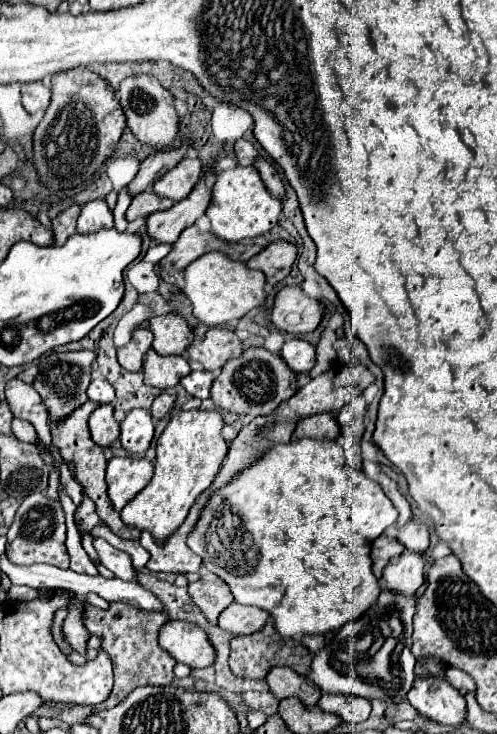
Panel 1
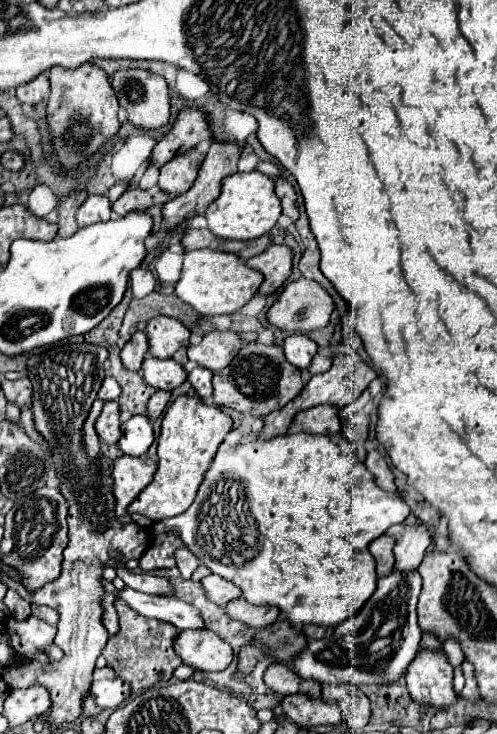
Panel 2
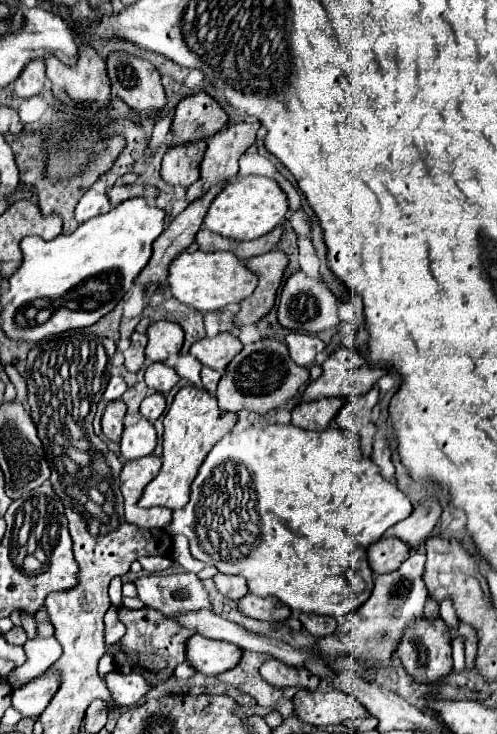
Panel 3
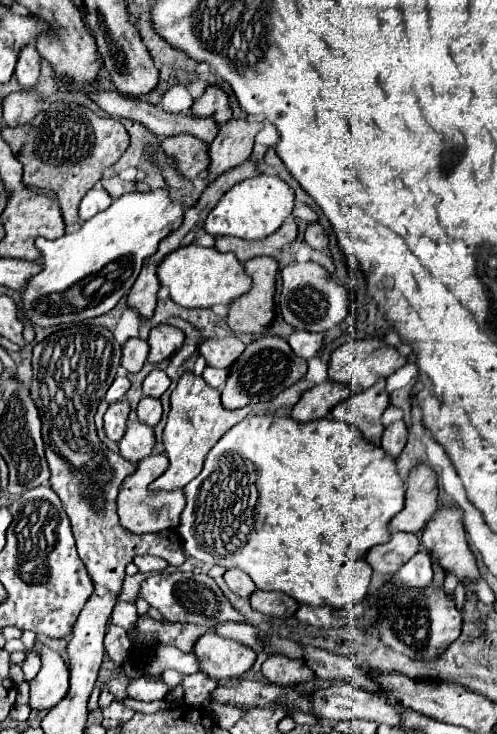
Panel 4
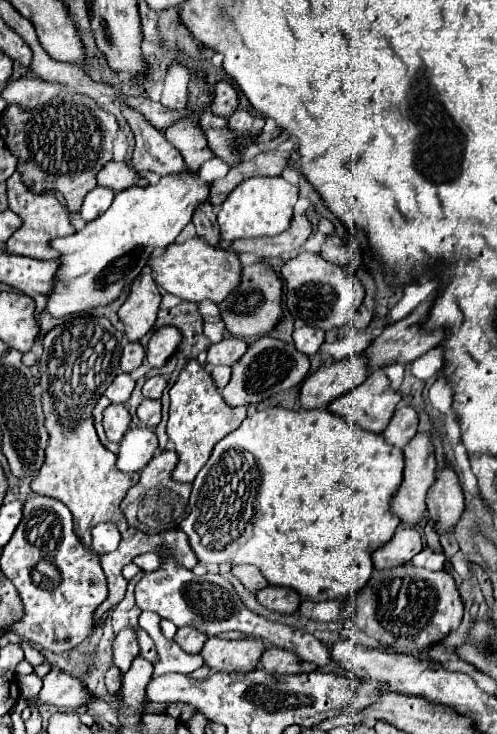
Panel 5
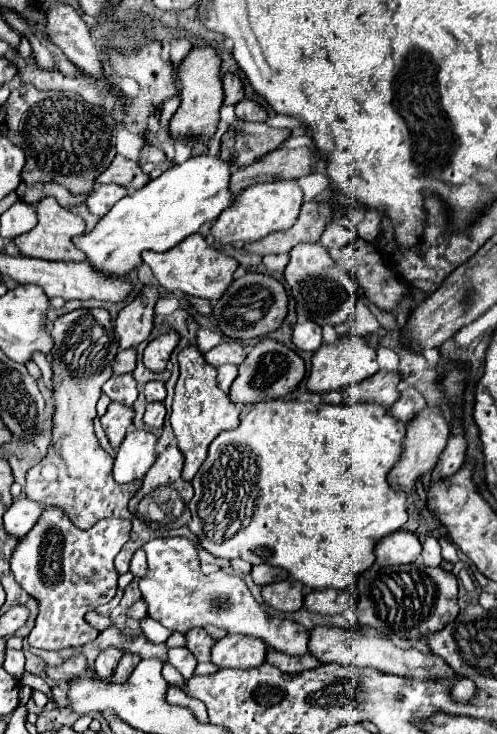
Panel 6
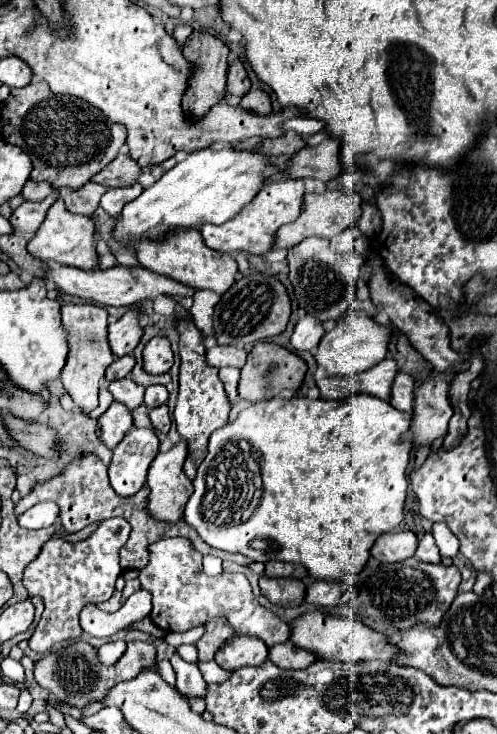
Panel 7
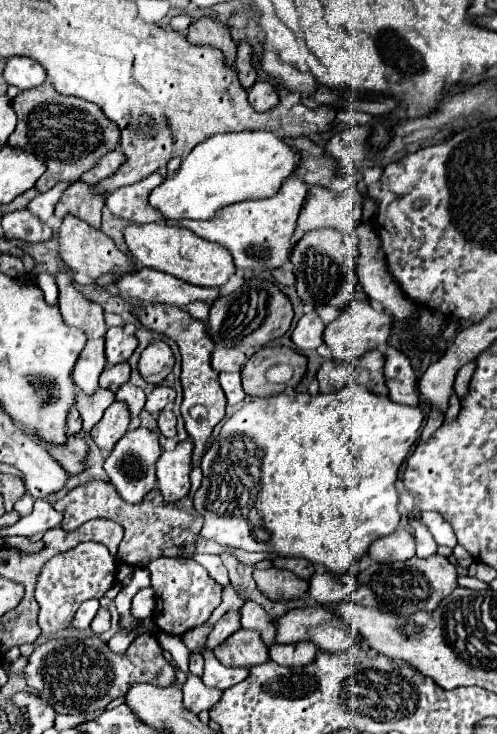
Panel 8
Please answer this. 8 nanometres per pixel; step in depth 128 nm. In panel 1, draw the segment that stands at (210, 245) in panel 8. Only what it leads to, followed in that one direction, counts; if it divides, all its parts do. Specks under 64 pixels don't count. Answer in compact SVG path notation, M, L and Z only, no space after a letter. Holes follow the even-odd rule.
M208 252L190 262L184 270L184 294L192 302L194 316L208 326L222 326L228 320L238 320L252 308L264 304L266 276L260 270L246 268L244 262L234 262L226 254Z

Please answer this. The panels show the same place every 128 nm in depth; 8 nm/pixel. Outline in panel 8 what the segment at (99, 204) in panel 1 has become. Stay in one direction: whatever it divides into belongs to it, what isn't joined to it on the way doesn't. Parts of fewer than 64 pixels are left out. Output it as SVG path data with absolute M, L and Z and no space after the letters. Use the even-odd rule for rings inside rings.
M154 172L136 184L122 186L106 198L106 206L112 210L112 214L116 214L128 222L164 222L166 218L158 210L150 208L150 202L148 202L150 192L162 180L164 180L164 176Z

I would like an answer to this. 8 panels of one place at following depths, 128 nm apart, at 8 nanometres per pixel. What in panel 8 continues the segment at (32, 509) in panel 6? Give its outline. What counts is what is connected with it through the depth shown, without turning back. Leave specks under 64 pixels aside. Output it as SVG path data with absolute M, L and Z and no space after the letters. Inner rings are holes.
M36 502L30 516L24 516L14 526L10 526L10 534L12 536L34 536L38 532L58 528L60 522L62 522L62 514L56 512L50 502Z

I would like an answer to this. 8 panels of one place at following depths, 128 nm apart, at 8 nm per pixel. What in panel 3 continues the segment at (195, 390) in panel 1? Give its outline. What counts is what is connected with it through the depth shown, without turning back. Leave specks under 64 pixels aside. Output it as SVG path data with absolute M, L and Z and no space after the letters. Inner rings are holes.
M208 366L202 368L202 384L204 384L204 388L206 388L210 394L216 392L216 386L218 386L220 378L222 378L222 372L212 370L212 368L208 368Z

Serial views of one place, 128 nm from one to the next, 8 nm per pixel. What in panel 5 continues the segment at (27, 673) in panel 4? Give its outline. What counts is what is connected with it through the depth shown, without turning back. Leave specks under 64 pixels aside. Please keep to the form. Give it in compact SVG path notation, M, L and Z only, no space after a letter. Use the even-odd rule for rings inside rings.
M34 674L24 676L18 680L20 686L20 694L25 699L36 698L42 688L42 680Z

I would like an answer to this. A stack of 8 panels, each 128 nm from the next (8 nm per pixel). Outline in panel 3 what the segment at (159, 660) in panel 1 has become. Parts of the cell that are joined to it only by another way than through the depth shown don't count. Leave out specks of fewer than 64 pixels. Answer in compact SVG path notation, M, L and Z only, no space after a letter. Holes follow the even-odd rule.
M122 608L122 610L118 610L118 618L126 626L126 634L118 644L110 646L108 652L114 654L114 660L116 660L116 666L120 672L142 670L142 674L150 680L150 684L156 684L156 682L162 682L164 678L168 680L172 676L174 668L182 660L186 660L186 640L196 634L192 628L178 626L172 618L168 618L162 612L152 610L152 608L144 608L144 610ZM158 654L162 654L166 658L166 662L156 666L156 662L160 660L160 658L156 658Z

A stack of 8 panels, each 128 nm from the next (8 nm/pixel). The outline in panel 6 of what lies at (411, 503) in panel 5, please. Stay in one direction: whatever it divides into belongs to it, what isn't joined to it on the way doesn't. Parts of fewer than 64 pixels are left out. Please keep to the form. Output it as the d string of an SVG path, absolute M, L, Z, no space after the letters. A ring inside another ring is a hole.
M426 406L406 426L408 426L408 430L406 430L404 444L402 444L402 456L398 458L398 464L394 464L394 468L390 470L388 480L390 480L392 488L398 488L398 490L404 488L410 494L414 490L416 478L420 478L426 470L436 466L442 450L446 448L446 440L450 436L450 428L448 428L448 422L446 422L446 418L444 418L444 414L442 414L442 410L438 406Z

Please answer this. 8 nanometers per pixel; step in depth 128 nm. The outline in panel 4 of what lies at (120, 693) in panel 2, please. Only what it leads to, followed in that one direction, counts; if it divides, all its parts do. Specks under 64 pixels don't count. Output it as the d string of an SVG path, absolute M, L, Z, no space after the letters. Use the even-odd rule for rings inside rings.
M140 676L130 680L128 696L136 700L164 700L170 692L170 686L160 676Z

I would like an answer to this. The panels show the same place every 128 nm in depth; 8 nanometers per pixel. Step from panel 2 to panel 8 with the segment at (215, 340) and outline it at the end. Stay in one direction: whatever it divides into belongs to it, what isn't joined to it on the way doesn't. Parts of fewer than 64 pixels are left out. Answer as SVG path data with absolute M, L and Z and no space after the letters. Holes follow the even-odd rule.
M218 348L212 352L212 368L216 372L240 372L246 356L240 348Z

